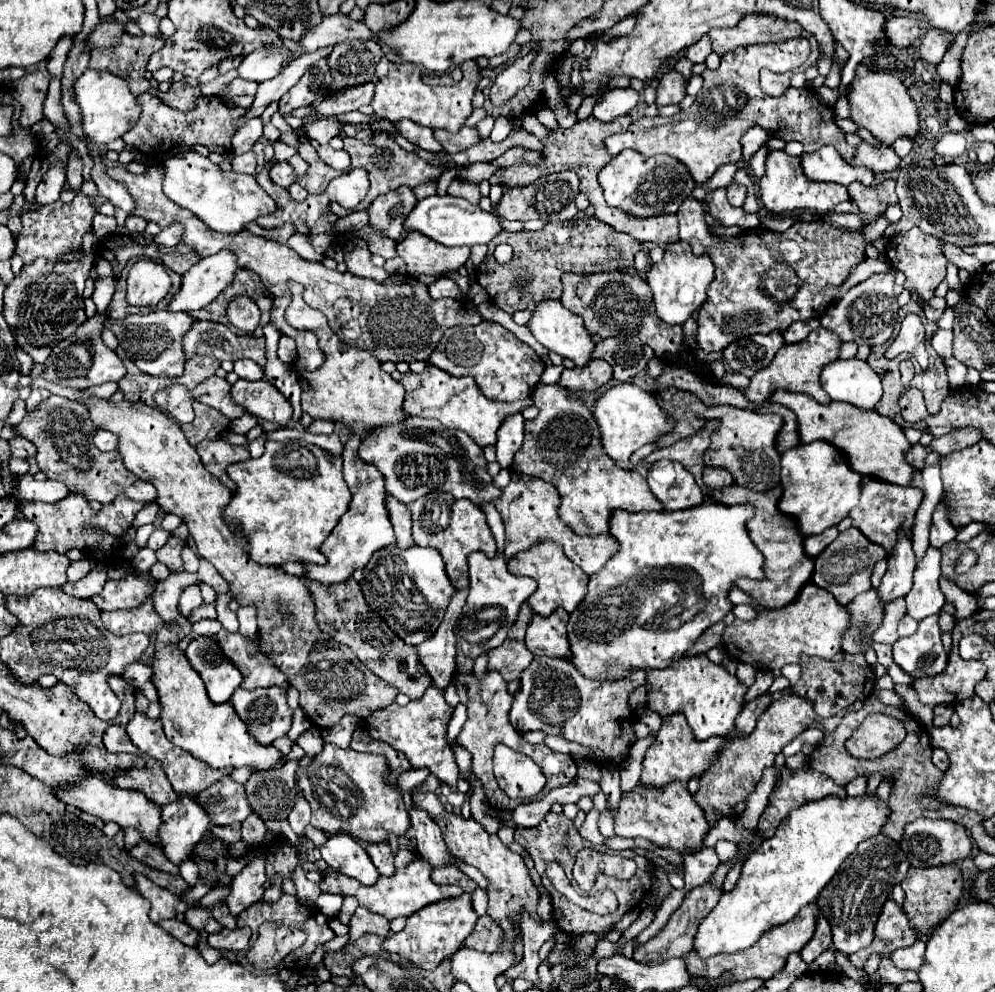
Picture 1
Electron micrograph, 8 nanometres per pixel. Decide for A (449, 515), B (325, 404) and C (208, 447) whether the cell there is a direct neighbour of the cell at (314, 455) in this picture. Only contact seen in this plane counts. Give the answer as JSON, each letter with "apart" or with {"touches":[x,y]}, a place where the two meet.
{"A":"apart","B":"apart","C":{"touches":[229,476]}}

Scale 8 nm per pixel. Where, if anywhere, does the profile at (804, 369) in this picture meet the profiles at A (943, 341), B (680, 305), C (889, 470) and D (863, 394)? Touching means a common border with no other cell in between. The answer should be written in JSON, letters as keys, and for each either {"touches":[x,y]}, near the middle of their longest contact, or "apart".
{"A":"apart","B":"apart","C":{"touches":[800,393]},"D":{"touches":[821,383]}}

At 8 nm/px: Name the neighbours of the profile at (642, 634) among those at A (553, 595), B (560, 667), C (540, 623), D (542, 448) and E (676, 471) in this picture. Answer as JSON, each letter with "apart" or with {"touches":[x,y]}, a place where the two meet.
{"A":{"touches":[583,597]},"B":{"touches":[600,678]},"C":{"touches":[567,636]},"D":{"touches":[630,511]},"E":{"touches":[684,508]}}

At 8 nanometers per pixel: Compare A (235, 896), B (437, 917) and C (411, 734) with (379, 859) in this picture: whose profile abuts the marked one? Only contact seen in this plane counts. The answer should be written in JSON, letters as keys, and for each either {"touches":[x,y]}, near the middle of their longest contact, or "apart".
{"A":"apart","B":"apart","C":"apart"}

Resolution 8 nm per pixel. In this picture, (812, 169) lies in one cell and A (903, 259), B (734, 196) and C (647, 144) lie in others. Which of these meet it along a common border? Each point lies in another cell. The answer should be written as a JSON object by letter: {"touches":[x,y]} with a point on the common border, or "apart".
{"A":"apart","B":"apart","C":{"touches":[831,146]}}

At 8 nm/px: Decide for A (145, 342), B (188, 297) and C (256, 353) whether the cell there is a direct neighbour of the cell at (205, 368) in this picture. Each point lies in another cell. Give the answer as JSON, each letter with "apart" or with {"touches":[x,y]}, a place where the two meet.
{"A":{"touches":[183,371]},"B":"apart","C":{"touches":[205,355]}}

